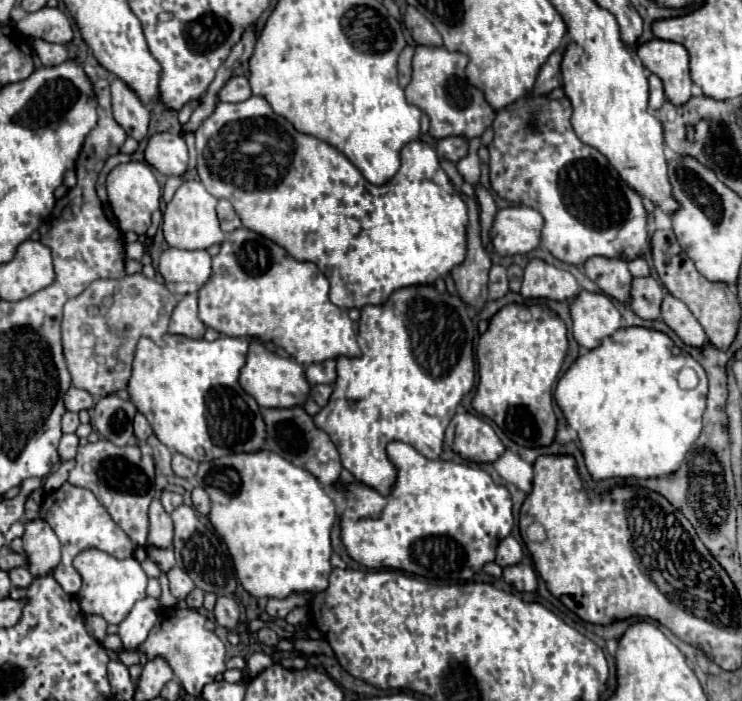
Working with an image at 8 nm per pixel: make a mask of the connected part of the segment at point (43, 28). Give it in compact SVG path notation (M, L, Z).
M42 8L38 12L26 14L16 28L24 36L36 36L54 44L68 44L72 40L72 26L68 16L58 8Z

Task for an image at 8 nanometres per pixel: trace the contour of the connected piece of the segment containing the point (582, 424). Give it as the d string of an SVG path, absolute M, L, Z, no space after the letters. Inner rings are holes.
M630 326L620 328L612 336L604 338L600 346L586 350L580 354L564 376L558 380L554 398L560 410L566 416L566 422L572 430L576 430L584 462L592 478L660 478L678 470L692 442L700 436L702 430L702 414L706 408L708 394L708 378L704 368L688 354L674 354L674 342L660 330ZM688 366L698 374L698 386L694 390L682 390L678 386L680 370Z

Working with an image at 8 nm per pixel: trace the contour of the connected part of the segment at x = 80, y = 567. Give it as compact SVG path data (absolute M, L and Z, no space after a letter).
M86 548L74 558L74 568L82 576L82 588L76 594L84 614L100 614L108 624L120 624L134 602L146 596L146 574L134 558L116 560L98 548Z

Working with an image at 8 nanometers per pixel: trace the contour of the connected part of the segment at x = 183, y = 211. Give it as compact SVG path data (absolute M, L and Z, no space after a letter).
M194 180L184 182L174 192L174 198L164 208L162 232L166 242L172 248L182 248L182 250L204 250L224 240L224 232L220 230L218 218L216 218L216 198L204 188L202 182L194 182Z

